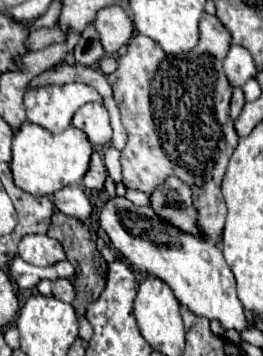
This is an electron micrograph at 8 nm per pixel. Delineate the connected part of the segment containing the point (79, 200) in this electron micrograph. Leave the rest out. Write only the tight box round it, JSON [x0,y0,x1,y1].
[52,185,92,221]

